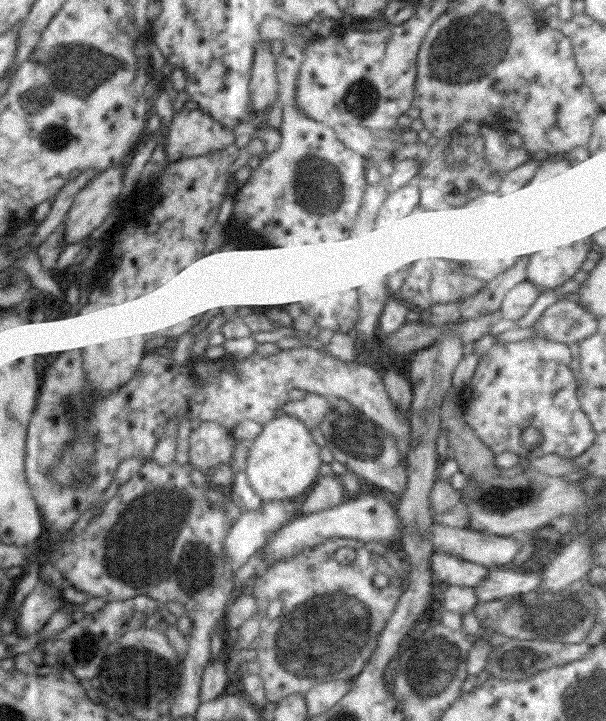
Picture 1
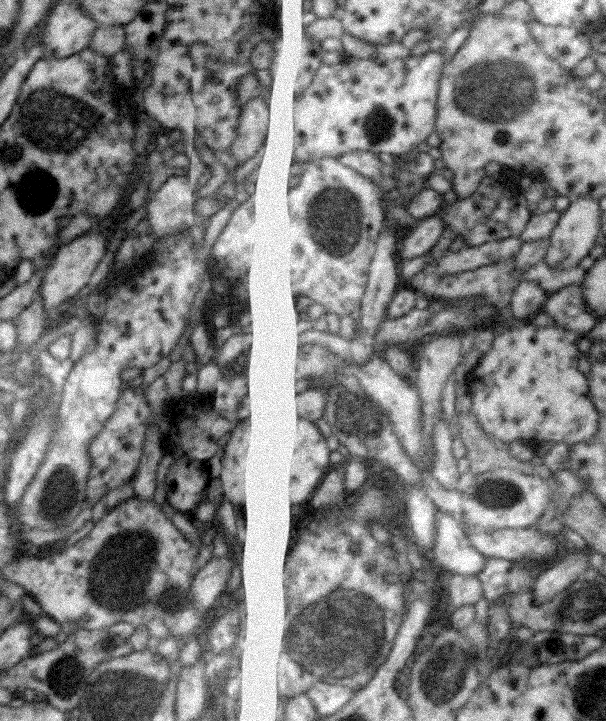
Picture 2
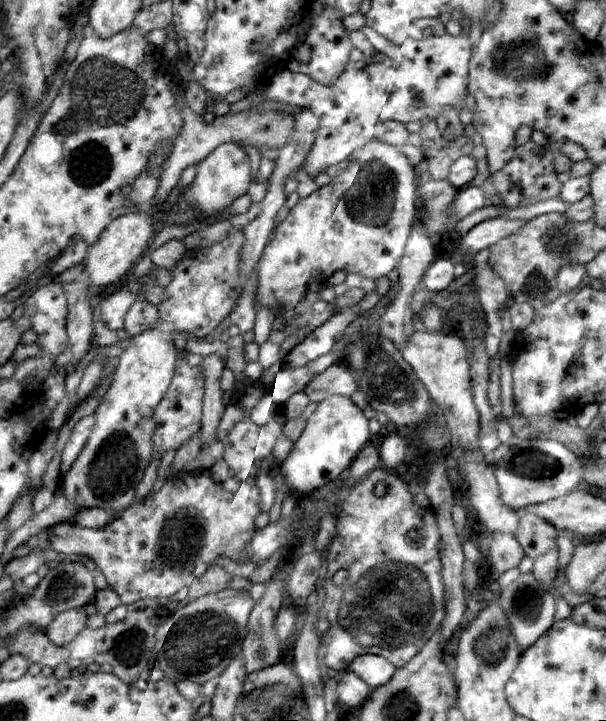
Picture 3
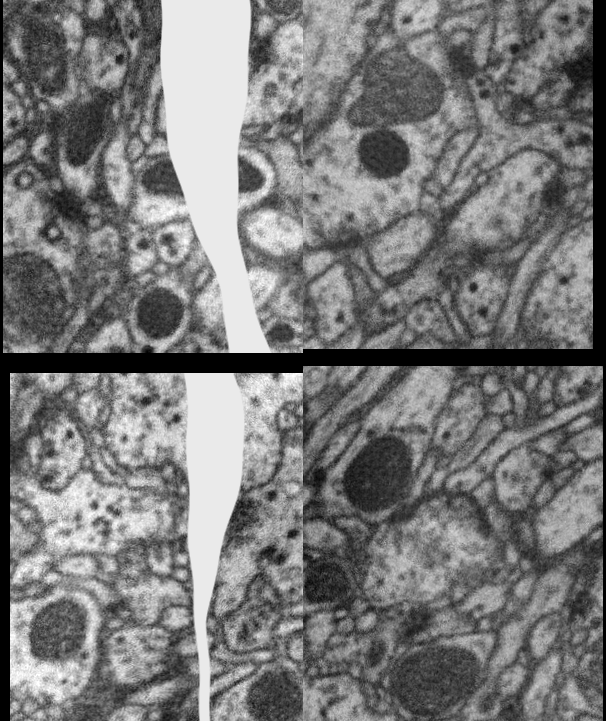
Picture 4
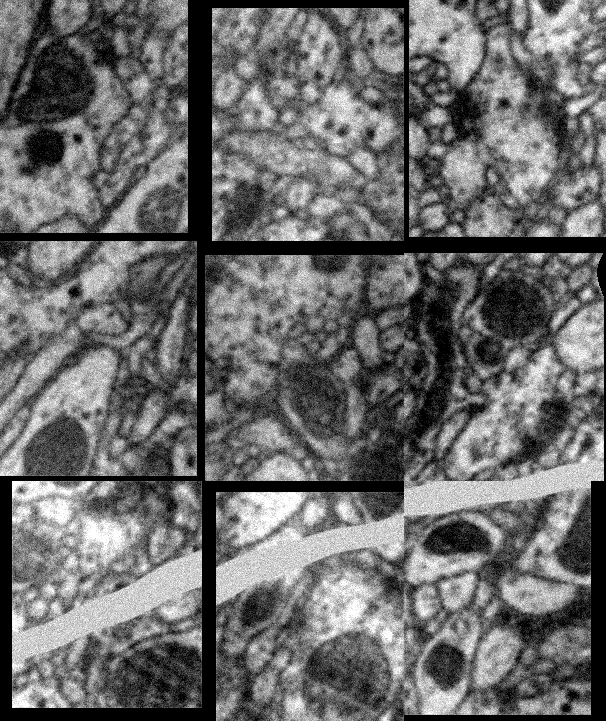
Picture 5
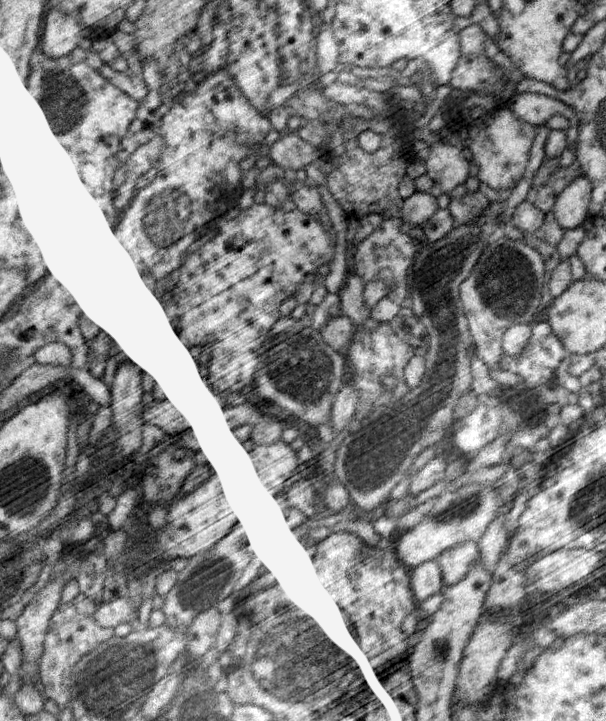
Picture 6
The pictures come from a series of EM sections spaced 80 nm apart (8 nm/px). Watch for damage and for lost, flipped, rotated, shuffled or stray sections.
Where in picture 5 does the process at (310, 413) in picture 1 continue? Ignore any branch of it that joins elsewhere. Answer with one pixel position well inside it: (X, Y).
(271, 435)

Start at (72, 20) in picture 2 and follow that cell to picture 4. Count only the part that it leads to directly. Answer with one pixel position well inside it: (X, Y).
(417, 11)

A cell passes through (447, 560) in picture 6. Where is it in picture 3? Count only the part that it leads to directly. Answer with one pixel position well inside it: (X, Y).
(536, 535)

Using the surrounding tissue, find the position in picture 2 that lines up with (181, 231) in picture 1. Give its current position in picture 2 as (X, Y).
(171, 300)

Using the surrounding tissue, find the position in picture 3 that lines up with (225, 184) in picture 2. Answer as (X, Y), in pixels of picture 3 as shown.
(282, 184)

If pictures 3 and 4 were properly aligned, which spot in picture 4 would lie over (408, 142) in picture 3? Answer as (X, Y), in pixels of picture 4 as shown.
(113, 582)

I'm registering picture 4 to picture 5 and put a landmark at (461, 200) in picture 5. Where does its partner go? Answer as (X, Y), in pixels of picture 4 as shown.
(222, 603)

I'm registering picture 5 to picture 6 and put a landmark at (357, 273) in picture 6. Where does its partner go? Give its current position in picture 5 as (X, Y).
(365, 302)

